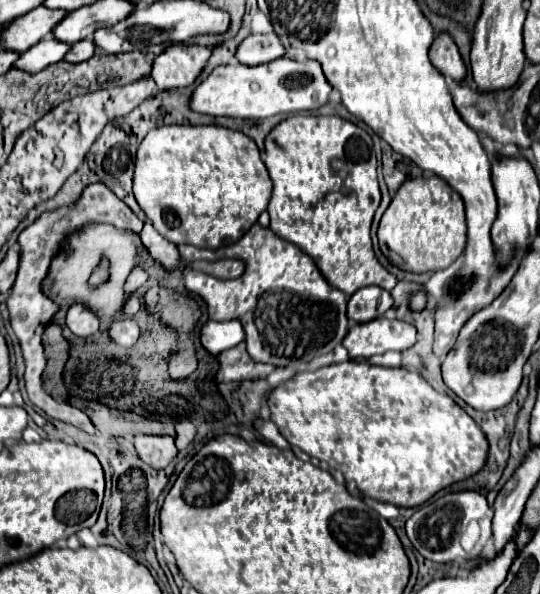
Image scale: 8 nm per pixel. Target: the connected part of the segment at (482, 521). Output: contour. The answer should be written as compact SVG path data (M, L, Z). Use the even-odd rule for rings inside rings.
M474 490L450 492L450 494L440 496L434 502L424 504L418 512L414 512L406 522L406 534L408 534L410 542L414 544L414 548L424 558L428 558L432 562L444 564L444 562L452 562L452 560L458 560L458 558L476 558L476 556L480 556L482 548L492 538L492 514L494 512L492 512L486 496L482 496ZM470 520L476 520L480 524L480 540L468 554L460 546L460 534L462 534L462 526L466 526Z

